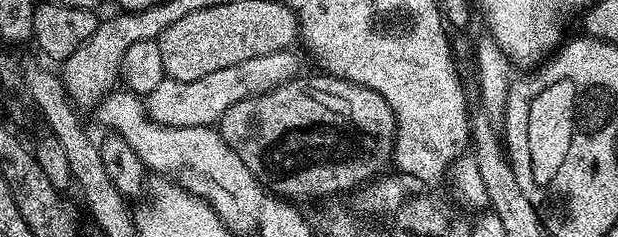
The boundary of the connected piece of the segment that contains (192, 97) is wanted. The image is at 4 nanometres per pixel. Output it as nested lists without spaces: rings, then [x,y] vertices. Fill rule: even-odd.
[[[292,49],[280,50],[279,52],[267,52],[267,56],[251,56],[251,60],[243,60],[239,64],[231,64],[231,68],[219,68],[219,72],[207,72],[199,80],[187,80],[177,82],[173,78],[163,80],[155,88],[155,92],[144,95],[145,113],[148,114],[151,122],[158,122],[171,128],[199,128],[200,126],[216,127],[221,121],[223,112],[231,108],[231,104],[239,104],[239,100],[254,98],[260,94],[271,92],[283,84],[294,81],[301,70],[301,58],[293,54]]]

